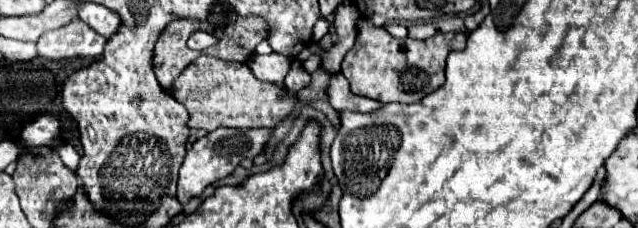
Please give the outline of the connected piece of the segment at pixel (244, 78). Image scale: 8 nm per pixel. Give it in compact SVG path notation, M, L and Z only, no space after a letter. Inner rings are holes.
M199 55L185 71L175 79L171 95L189 111L187 127L213 131L217 127L275 129L295 107L297 99L283 87L253 77L247 65L235 61L223 61L209 55Z

